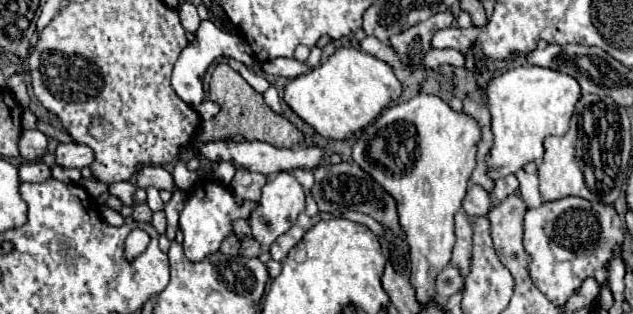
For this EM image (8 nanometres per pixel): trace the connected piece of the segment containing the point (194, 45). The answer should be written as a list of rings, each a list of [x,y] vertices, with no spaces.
[[[205,21],[201,23],[195,39],[181,51],[177,63],[175,63],[175,69],[173,69],[173,79],[171,79],[171,85],[175,89],[175,93],[193,109],[199,107],[199,103],[203,101],[203,89],[201,89],[201,79],[203,73],[207,71],[207,67],[215,61],[215,59],[221,59],[221,57],[233,57],[237,61],[243,61],[245,65],[253,67],[253,63],[257,61],[255,55],[251,53],[251,47],[247,45],[247,41],[239,35],[231,35],[231,33],[225,33],[221,31],[219,27],[215,27],[211,21]]]

